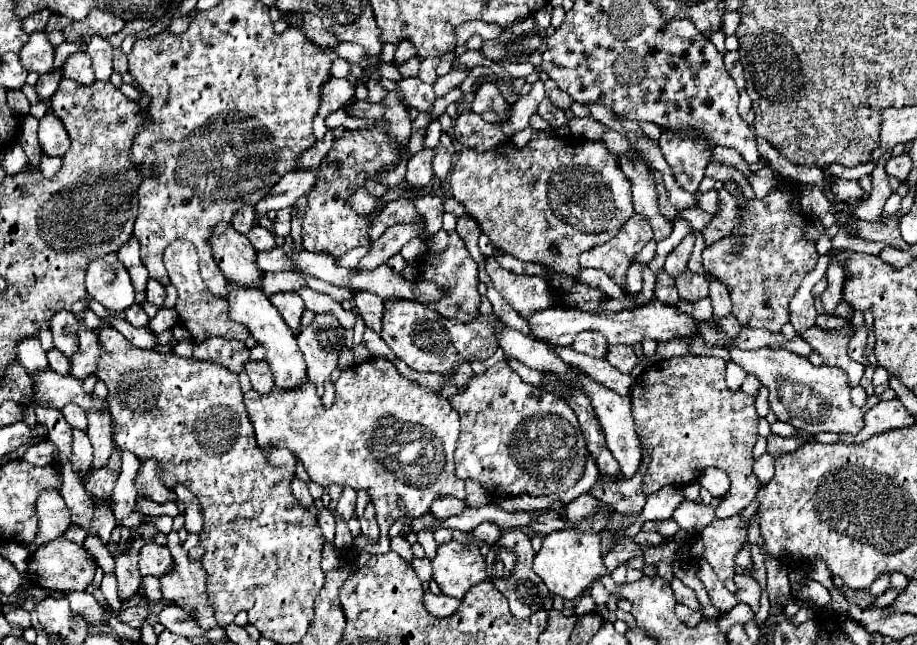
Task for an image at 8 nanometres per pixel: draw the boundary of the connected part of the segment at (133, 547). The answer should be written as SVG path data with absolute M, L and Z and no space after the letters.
M144 523L144 527L138 527L136 531L132 529L132 537L126 537L126 547L124 551L118 551L120 543L110 541L108 549L112 551L112 557L116 561L116 579L118 579L118 593L122 595L120 599L128 601L140 587L140 571L138 571L138 551L140 547L152 539L156 533L156 527L150 523Z

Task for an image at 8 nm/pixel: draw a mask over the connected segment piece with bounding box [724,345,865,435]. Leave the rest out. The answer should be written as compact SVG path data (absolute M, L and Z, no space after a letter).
M724 345L730 355L730 361L744 367L746 373L754 375L770 391L770 409L780 421L792 423L798 429L810 431L812 435L820 431L836 433L858 433L864 427L862 409L854 407L850 398L851 387L848 377L838 367L814 367L808 359L780 347L760 347L744 351L736 345Z

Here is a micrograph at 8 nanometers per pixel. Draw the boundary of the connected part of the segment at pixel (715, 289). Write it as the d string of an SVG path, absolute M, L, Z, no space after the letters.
M710 279L710 299L714 303L714 315L726 317L730 313L730 295L728 289L718 283L718 279Z

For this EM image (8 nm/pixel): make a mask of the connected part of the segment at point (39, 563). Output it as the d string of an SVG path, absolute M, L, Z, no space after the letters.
M58 537L56 541L38 547L38 551L34 551L28 559L28 571L26 577L42 587L42 589L50 589L50 591L68 591L68 589L76 589L76 591L84 591L92 577L94 577L94 569L96 569L96 561L90 559L88 551L78 545L68 541L66 537Z

